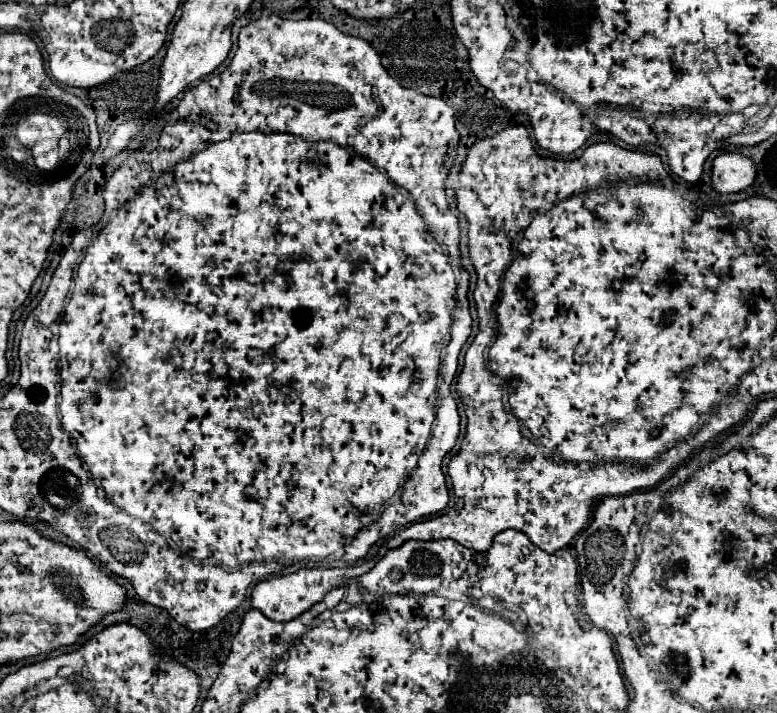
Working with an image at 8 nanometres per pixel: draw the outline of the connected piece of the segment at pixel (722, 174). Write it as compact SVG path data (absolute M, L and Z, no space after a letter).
M723 152L713 160L713 188L721 194L745 190L757 176L755 162L739 152Z

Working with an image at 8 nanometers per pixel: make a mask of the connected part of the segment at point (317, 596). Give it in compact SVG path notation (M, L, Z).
M301 568L295 574L287 574L287 576L275 578L275 582L273 582L273 578L259 582L253 588L253 592L251 592L251 604L253 604L253 608L261 610L269 620L289 622L289 620L297 618L299 614L303 614L305 610L309 610L315 602L323 600L323 596L329 590L333 590L335 586L339 586L337 570L333 570L333 568L311 568L311 570L309 568Z

